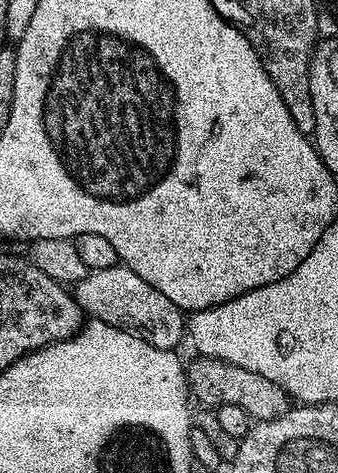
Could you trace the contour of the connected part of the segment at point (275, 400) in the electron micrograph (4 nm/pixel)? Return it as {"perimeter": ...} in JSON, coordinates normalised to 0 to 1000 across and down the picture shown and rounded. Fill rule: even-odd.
{"perimeter":[[[586,757],[577,759],[577,770],[571,772],[568,767],[559,772],[556,778],[556,810],[562,814],[562,833],[565,839],[577,848],[586,846],[592,852],[598,852],[598,858],[607,858],[612,865],[621,867],[642,867],[654,858],[654,854],[707,854],[707,858],[722,865],[734,867],[734,875],[740,877],[743,890],[760,892],[769,888],[802,888],[805,884],[828,884],[828,875],[840,875],[852,865],[861,863],[864,858],[864,846],[861,839],[846,835],[846,829],[834,818],[828,818],[817,808],[805,808],[793,799],[781,799],[781,791],[746,791],[746,782],[722,782],[710,774],[686,774],[675,765],[663,765],[660,761],[627,761],[618,757]]]}

